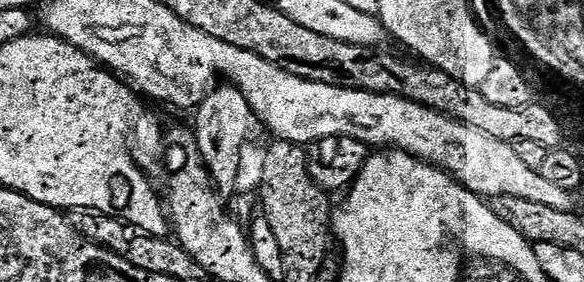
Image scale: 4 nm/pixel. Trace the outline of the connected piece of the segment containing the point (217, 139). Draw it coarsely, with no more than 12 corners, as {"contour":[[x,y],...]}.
{"contour":[[225,82],[197,105],[195,135],[218,193],[237,192],[251,106]]}

